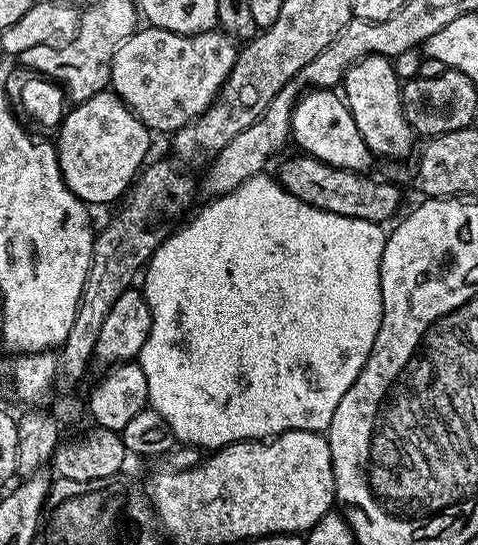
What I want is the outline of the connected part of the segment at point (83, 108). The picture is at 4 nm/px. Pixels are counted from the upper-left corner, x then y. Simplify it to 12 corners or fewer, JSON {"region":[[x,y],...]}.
{"region":[[111,89],[75,103],[54,145],[85,204],[123,199],[148,127]]}

